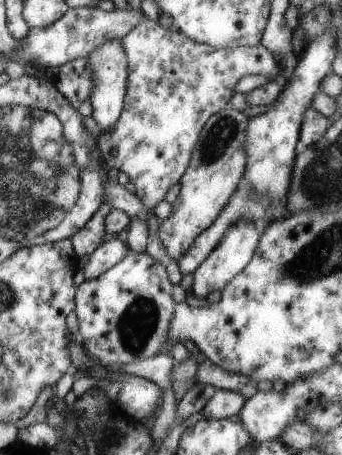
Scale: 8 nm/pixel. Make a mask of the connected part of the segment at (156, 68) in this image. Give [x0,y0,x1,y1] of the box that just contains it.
[96,19,280,212]

